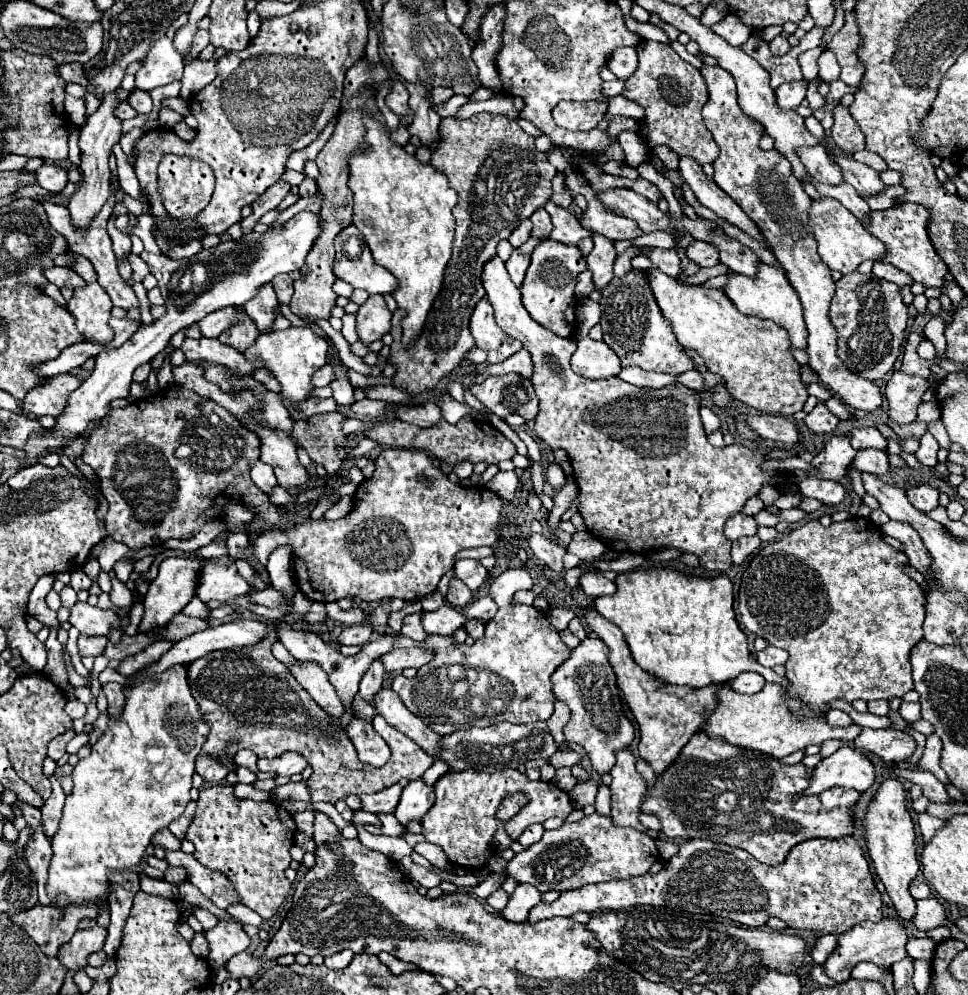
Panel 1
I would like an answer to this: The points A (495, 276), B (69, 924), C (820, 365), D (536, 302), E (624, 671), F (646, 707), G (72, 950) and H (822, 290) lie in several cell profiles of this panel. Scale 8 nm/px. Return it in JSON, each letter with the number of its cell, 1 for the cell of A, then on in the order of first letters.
{"A":1,"B":2,"C":3,"D":4,"E":5,"F":5,"G":6,"H":3}

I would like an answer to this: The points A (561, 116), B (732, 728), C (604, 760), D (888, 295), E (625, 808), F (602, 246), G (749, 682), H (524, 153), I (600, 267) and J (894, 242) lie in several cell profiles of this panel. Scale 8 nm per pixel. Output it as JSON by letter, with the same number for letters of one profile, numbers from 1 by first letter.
{"A":1,"B":2,"C":3,"D":4,"E":5,"F":6,"G":7,"H":8,"I":6,"J":9}

